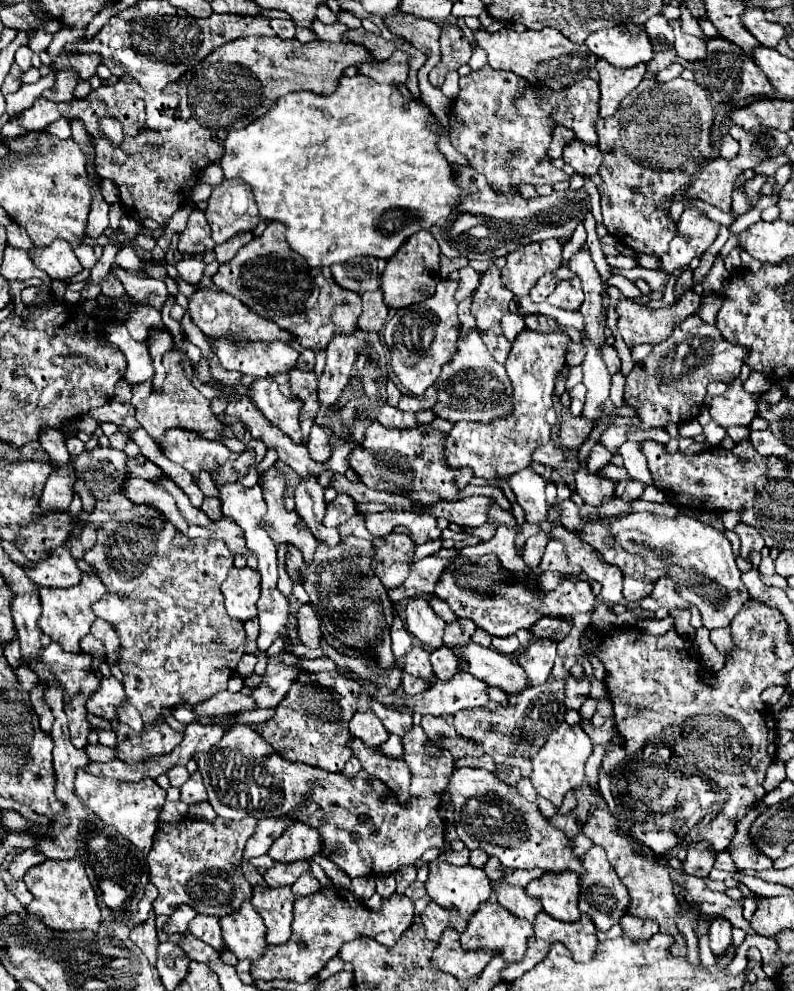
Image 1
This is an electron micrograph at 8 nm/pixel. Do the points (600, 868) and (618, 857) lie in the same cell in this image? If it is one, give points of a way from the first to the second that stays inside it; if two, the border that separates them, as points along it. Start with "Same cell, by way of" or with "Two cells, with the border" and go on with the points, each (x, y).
Two cells, with the border (593, 844), (603, 847), (615, 873), (629, 890), (630, 900), (628, 900), (626, 914)

